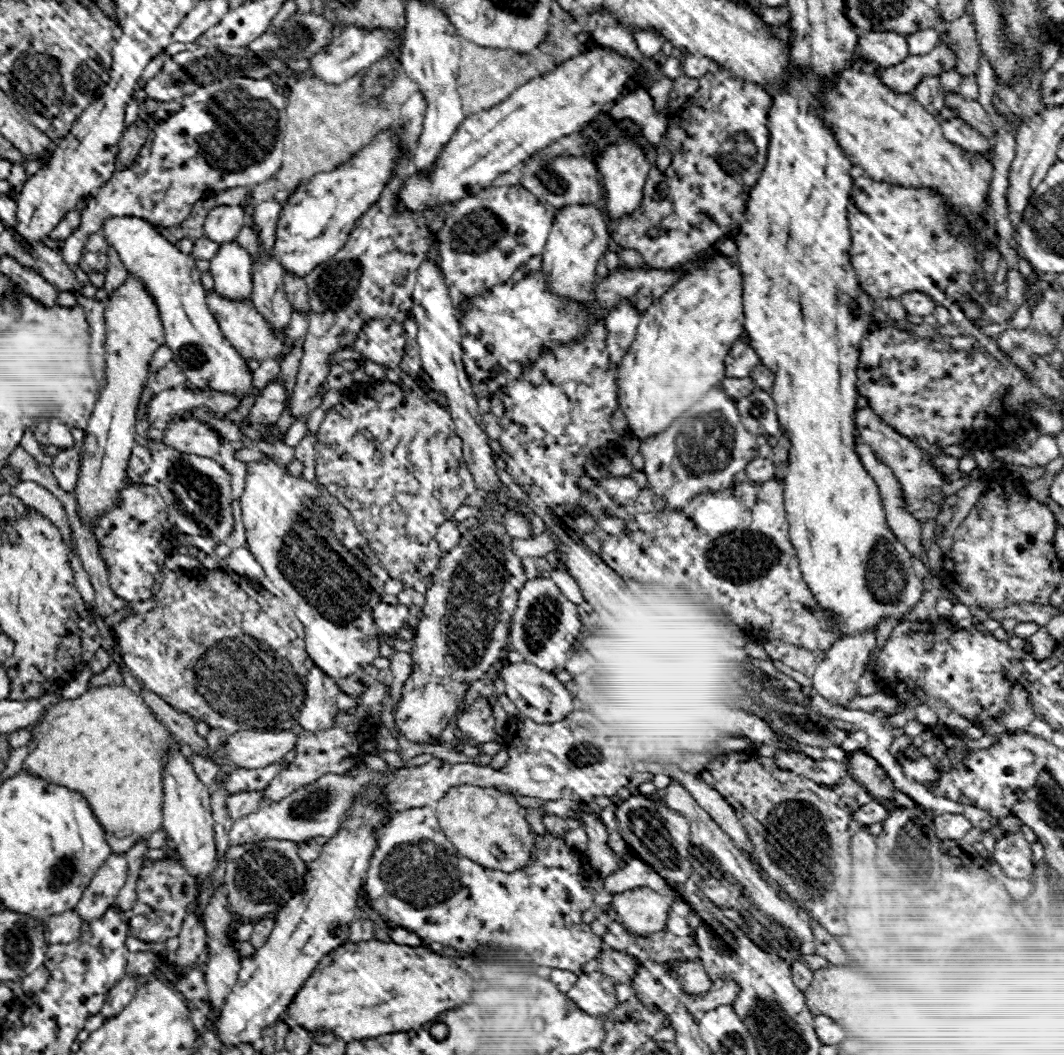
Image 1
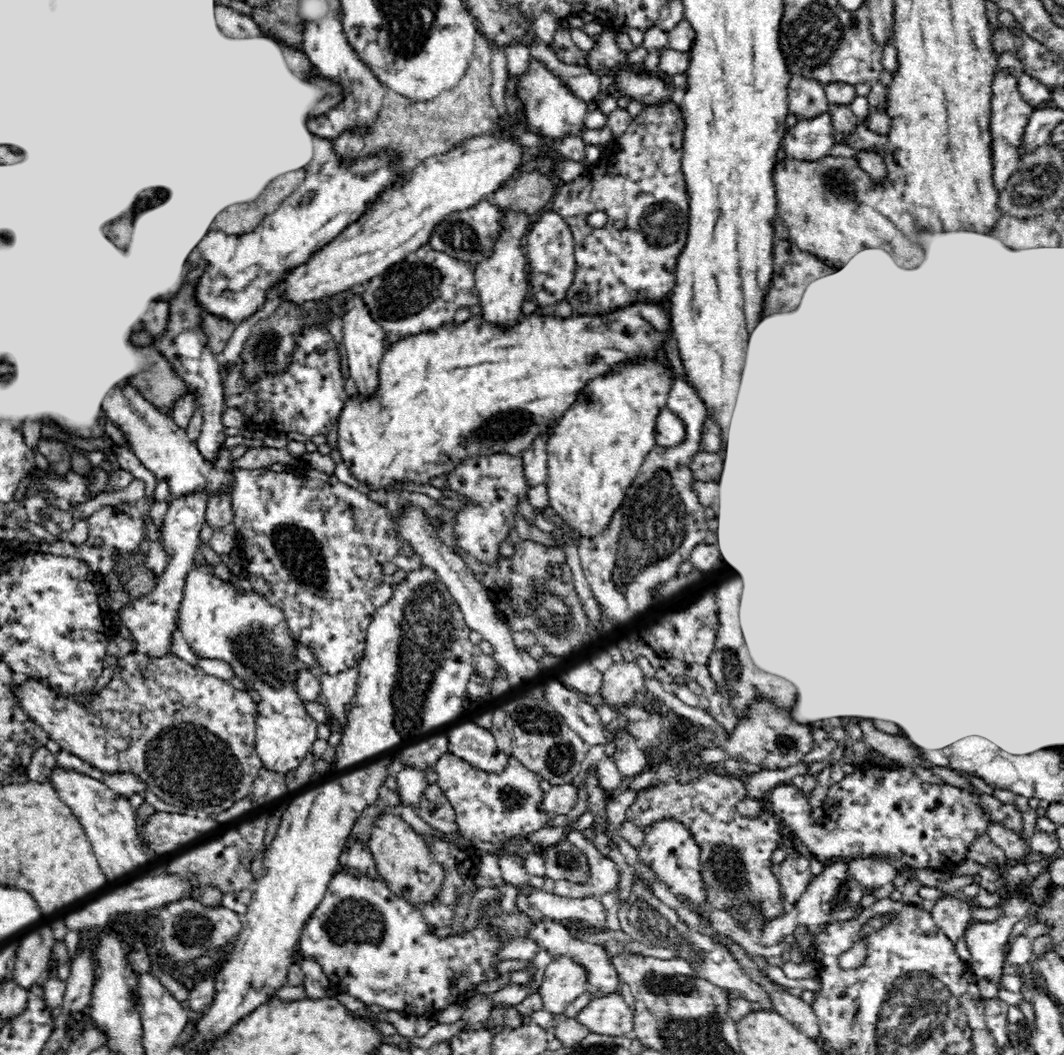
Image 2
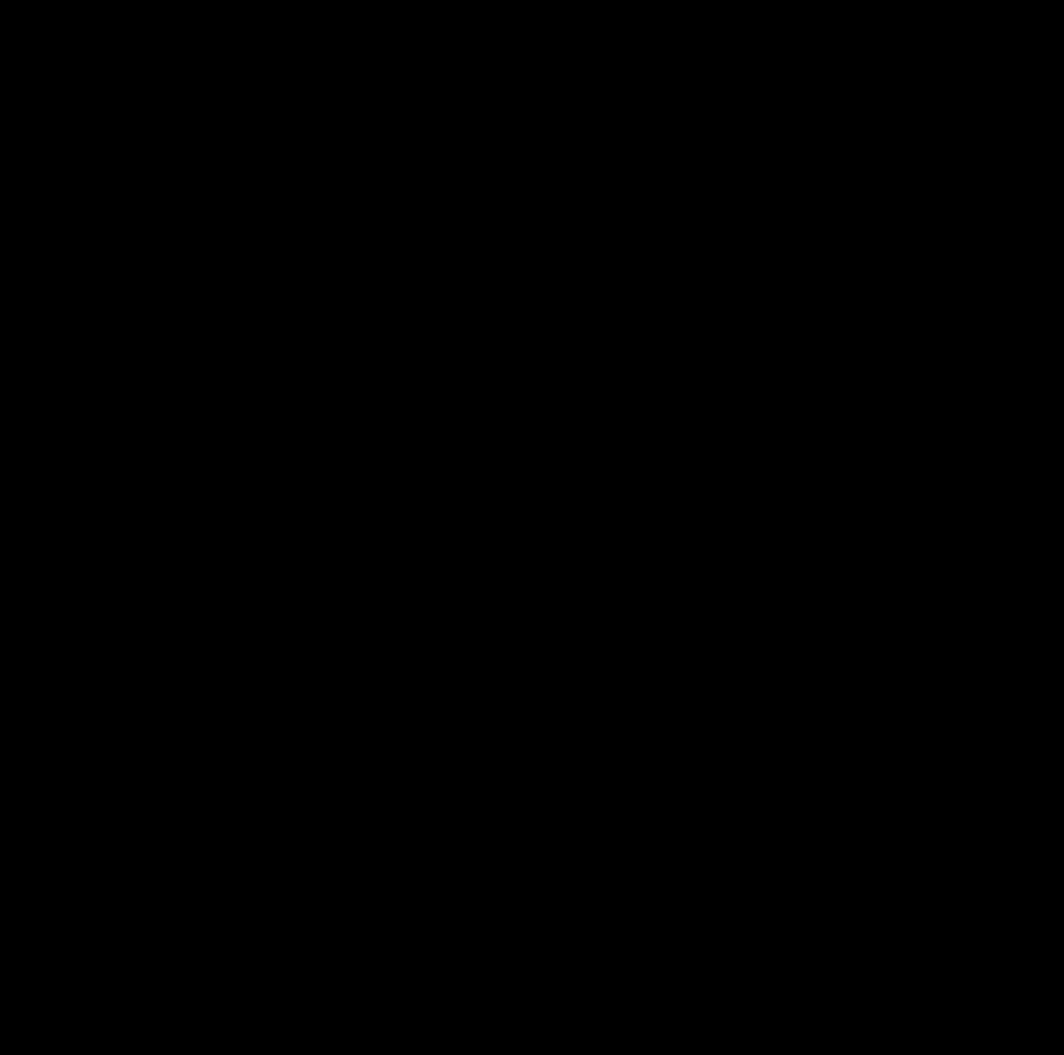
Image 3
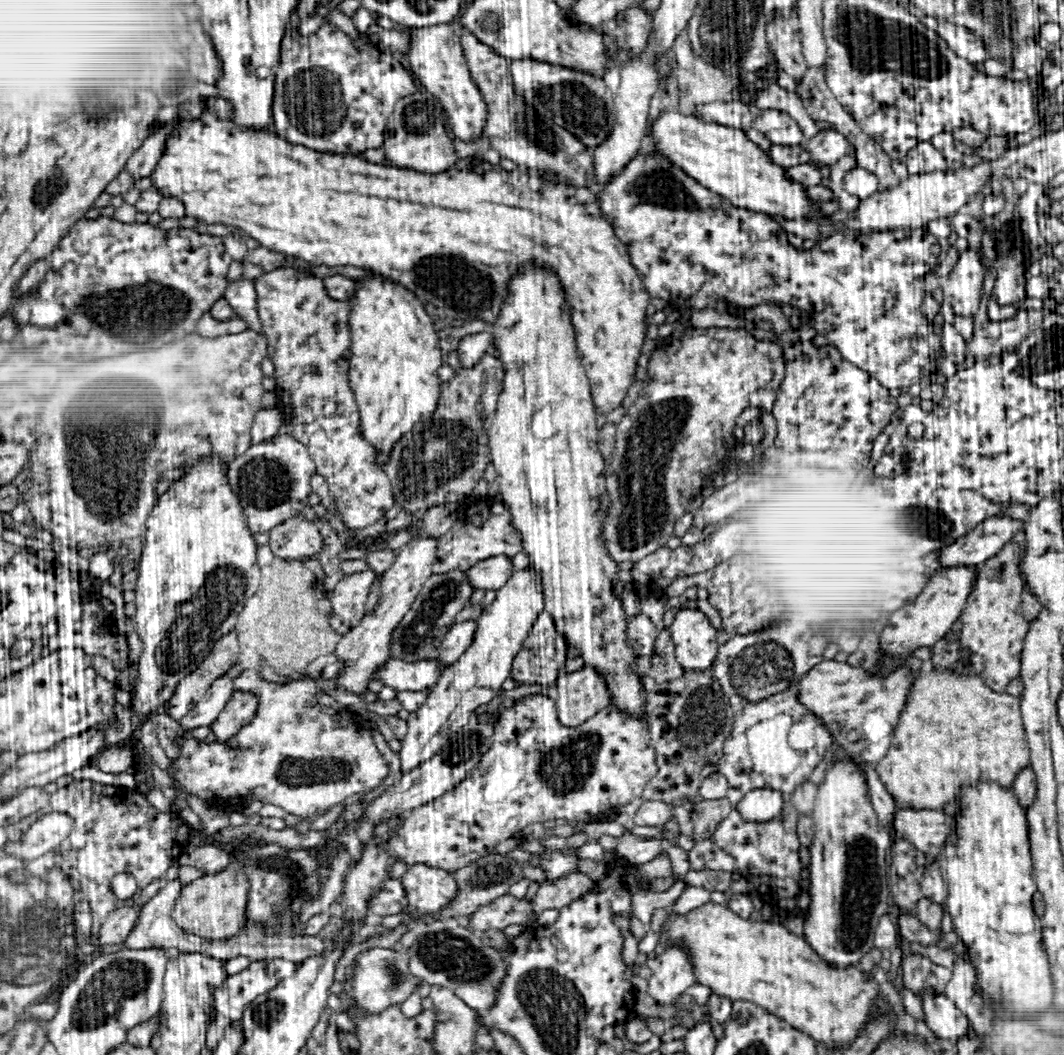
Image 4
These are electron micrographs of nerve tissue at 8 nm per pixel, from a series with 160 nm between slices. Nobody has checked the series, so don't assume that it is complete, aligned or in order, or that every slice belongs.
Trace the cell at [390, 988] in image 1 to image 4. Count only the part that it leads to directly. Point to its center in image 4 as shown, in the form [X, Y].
[764, 964]

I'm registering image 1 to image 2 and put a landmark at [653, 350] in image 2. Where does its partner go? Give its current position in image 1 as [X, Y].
[722, 284]

